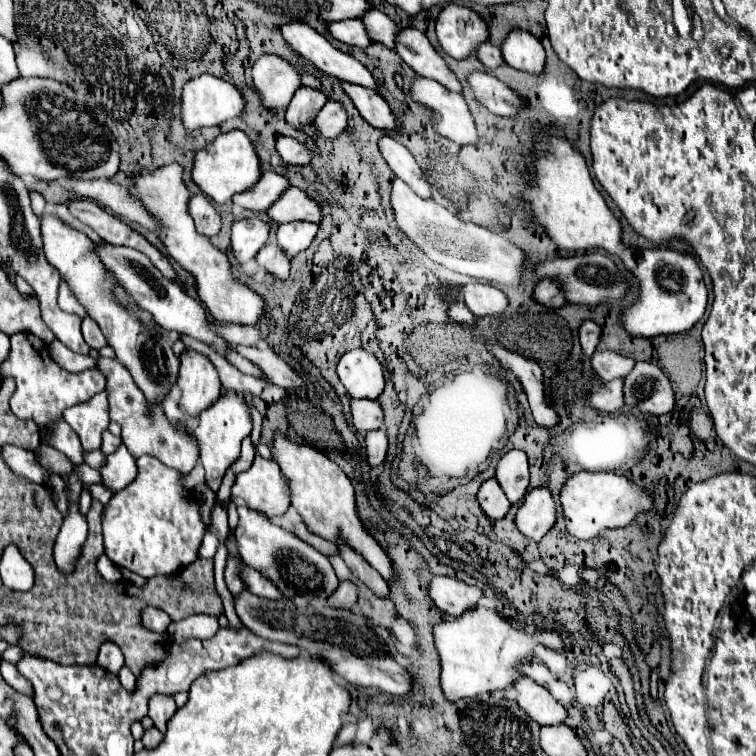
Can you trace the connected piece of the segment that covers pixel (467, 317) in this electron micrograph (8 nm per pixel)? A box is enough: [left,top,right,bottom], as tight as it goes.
[447,296,475,324]

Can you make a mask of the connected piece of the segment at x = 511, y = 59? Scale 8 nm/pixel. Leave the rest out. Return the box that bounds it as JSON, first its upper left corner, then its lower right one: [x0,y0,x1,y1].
[501,28,545,74]

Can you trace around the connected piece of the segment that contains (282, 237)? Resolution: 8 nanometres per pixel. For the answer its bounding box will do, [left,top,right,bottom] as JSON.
[277,220,319,256]

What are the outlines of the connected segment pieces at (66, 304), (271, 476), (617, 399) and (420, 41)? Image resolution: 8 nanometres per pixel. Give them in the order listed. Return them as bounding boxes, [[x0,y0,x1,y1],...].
[[59,282,87,318],[231,452,291,518],[589,378,625,412],[395,28,463,94]]

